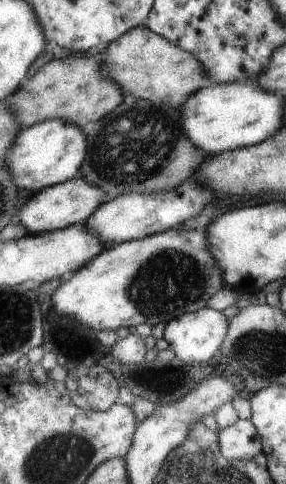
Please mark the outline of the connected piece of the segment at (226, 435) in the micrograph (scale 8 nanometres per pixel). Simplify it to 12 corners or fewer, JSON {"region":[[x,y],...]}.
{"region":[[243,419],[219,430],[228,460],[253,460],[262,452],[253,423]]}

